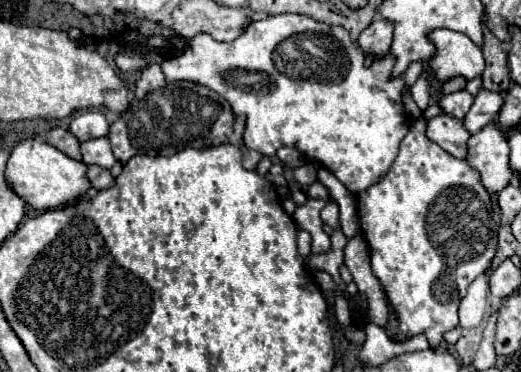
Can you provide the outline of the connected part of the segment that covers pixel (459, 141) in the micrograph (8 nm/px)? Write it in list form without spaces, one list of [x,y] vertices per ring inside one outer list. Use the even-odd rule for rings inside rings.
[[[440,114],[428,120],[428,138],[440,144],[446,152],[456,158],[466,158],[466,142],[470,134],[464,130],[462,120]]]

